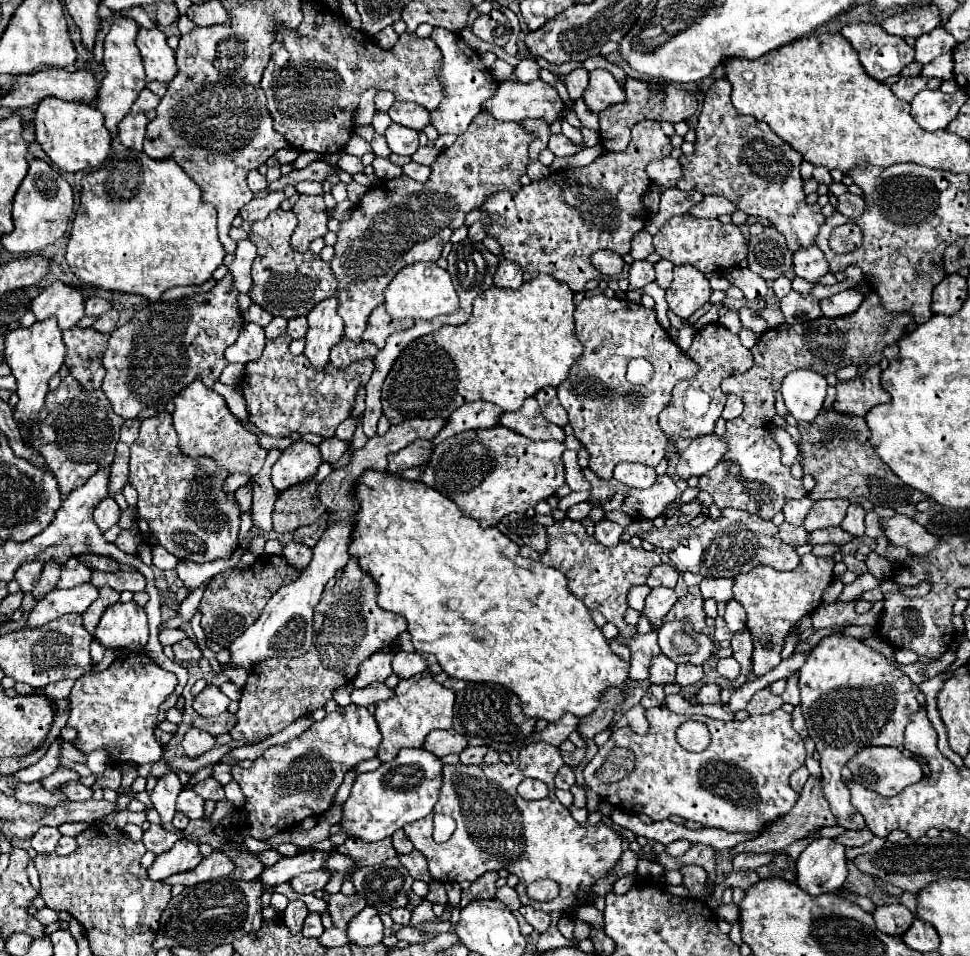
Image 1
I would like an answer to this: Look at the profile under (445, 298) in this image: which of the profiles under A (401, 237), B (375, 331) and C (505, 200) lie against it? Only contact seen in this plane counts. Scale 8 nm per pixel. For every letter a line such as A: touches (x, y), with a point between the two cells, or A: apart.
A: touches (401, 270)
B: touches (395, 318)
C: apart

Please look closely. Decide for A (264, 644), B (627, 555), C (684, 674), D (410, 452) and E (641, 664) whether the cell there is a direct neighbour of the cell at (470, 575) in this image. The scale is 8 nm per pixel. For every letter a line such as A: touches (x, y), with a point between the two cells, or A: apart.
A: touches (352, 535)
B: touches (566, 583)
C: apart
D: touches (391, 473)
E: touches (629, 672)

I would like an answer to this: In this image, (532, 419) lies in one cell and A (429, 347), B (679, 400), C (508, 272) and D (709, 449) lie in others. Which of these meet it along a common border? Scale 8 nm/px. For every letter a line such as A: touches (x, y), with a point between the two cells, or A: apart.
A: touches (520, 407)
B: apart
C: apart
D: apart

